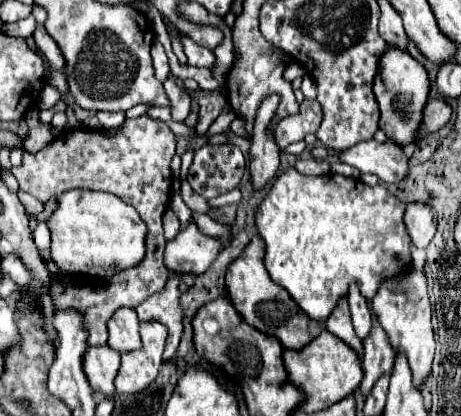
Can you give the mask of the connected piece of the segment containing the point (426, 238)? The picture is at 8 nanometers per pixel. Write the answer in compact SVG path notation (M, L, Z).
M420 202L406 204L404 224L406 224L408 236L412 238L412 244L416 248L426 248L436 232L436 216L434 216L432 208L426 204L420 204Z

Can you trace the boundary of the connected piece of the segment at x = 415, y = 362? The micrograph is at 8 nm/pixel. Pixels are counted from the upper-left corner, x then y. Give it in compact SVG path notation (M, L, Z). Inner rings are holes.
M412 268L408 274L402 274L398 280L384 282L376 292L376 296L372 298L372 310L376 314L376 320L388 334L394 352L404 354L408 358L412 370L412 382L418 390L422 390L426 378L432 374L432 360L436 350L434 330L430 324L430 302L428 302L424 272Z

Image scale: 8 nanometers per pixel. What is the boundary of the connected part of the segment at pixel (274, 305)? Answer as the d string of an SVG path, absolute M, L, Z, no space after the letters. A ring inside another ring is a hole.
M254 236L250 244L244 248L244 252L228 266L226 292L234 308L242 314L242 318L250 326L258 328L264 334L276 336L284 348L300 350L300 346L306 346L324 328L322 322L310 320L310 336L308 336L308 316L292 302L290 294L282 286L276 286L276 282L268 278L268 270L264 270L264 242L260 242L258 236Z

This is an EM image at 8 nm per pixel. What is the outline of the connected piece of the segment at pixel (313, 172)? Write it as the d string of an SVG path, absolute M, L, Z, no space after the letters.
M296 160L294 168L296 168L296 172L300 172L304 176L320 176L320 174L330 172L330 166L326 162L318 162L318 160Z

